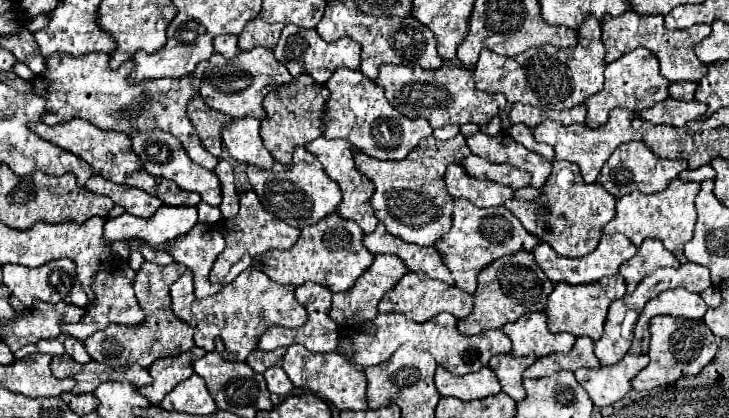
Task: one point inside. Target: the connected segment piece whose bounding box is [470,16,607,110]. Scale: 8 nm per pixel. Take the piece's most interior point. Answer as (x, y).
(550, 78)

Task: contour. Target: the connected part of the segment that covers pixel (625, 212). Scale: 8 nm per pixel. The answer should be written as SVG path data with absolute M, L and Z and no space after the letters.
M679 178L673 180L663 192L657 194L641 194L631 192L629 196L623 196L617 200L617 216L603 228L603 234L623 234L627 236L635 246L639 246L645 238L659 238L667 250L677 250L693 236L693 226L697 220L695 212L695 196L699 192L697 182L683 182Z

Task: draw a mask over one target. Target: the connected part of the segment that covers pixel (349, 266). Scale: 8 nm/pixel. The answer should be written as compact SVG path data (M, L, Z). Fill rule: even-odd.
M329 214L313 226L305 226L295 248L269 250L263 256L257 256L253 266L279 284L317 282L329 286L331 292L347 292L375 260L375 256L363 246L363 236L363 230L353 220L345 220L339 214Z

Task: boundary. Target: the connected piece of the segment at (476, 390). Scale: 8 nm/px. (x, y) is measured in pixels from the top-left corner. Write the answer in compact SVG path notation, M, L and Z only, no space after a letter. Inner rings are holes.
M437 366L435 386L441 396L455 396L461 400L477 400L501 392L501 384L489 366L465 376L453 376L451 372L445 372L445 368Z

